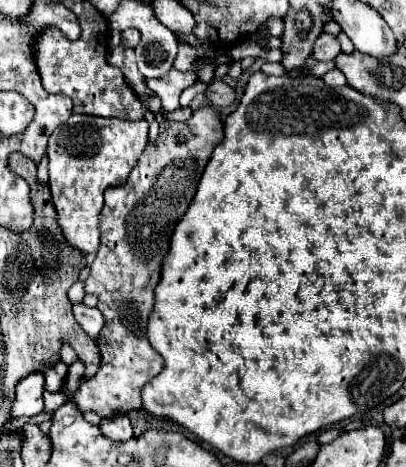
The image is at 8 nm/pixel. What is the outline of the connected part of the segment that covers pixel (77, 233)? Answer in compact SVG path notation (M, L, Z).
M71 115L51 137L49 137L49 189L53 205L57 211L59 227L63 229L65 241L79 249L83 255L95 253L99 249L99 213L103 191L109 185L123 183L131 169L137 165L145 145L147 145L147 121L121 121L121 119L103 119L91 115Z

